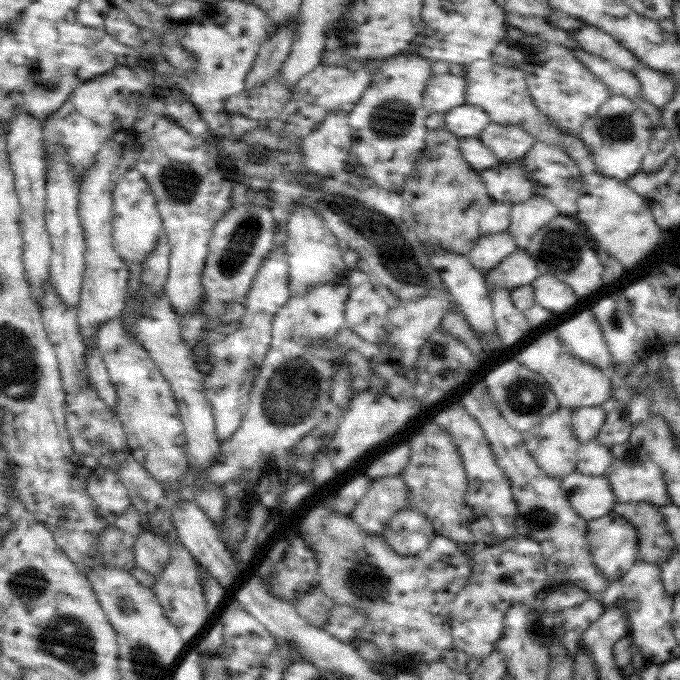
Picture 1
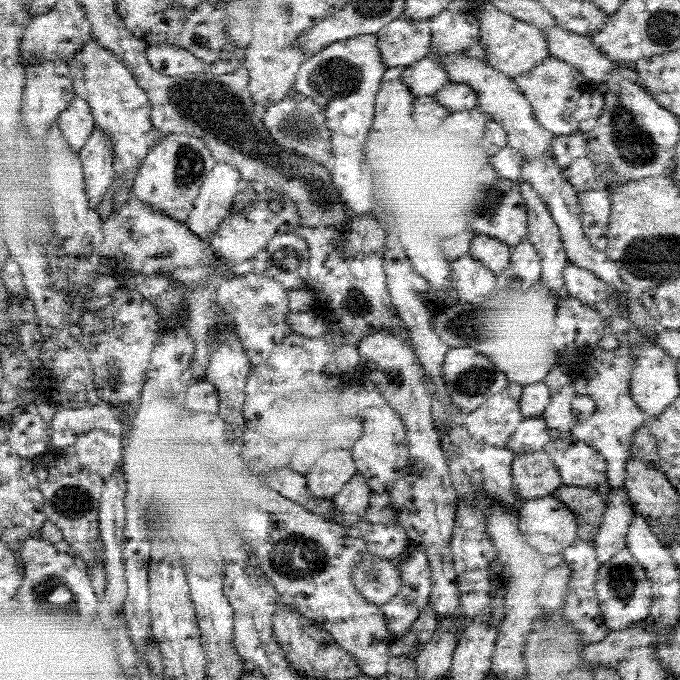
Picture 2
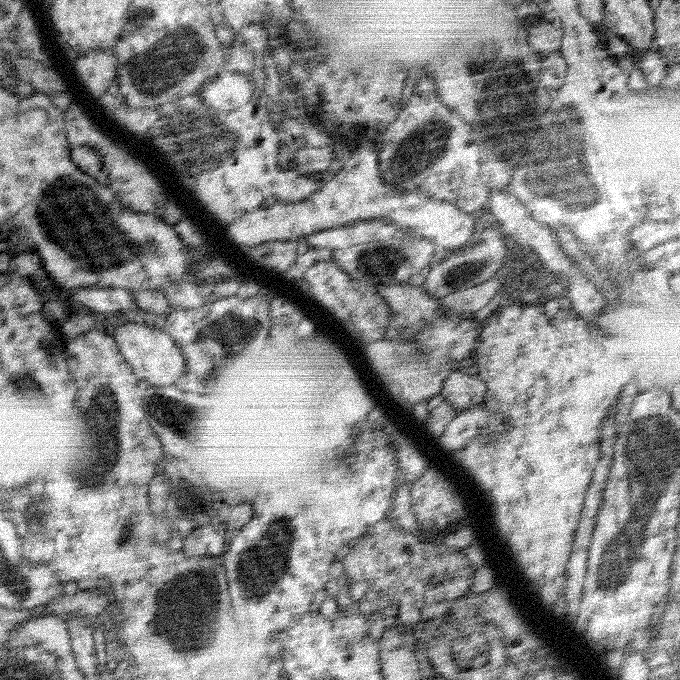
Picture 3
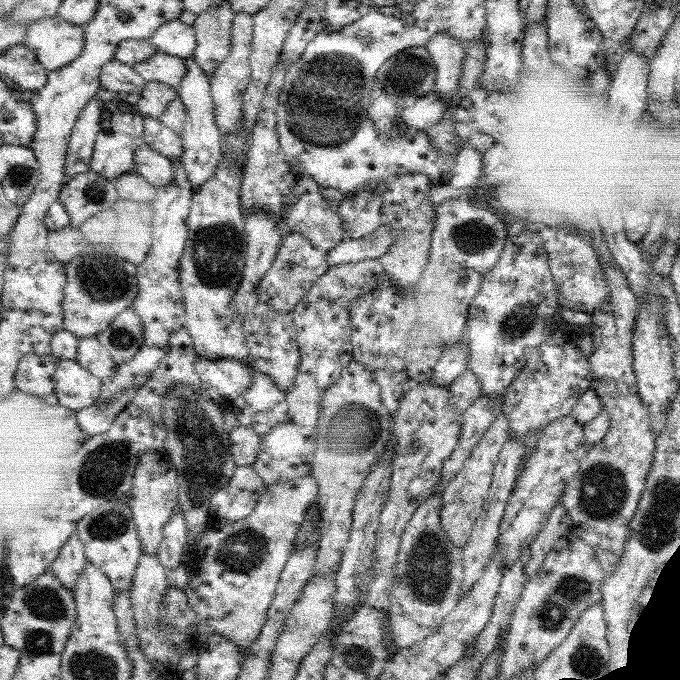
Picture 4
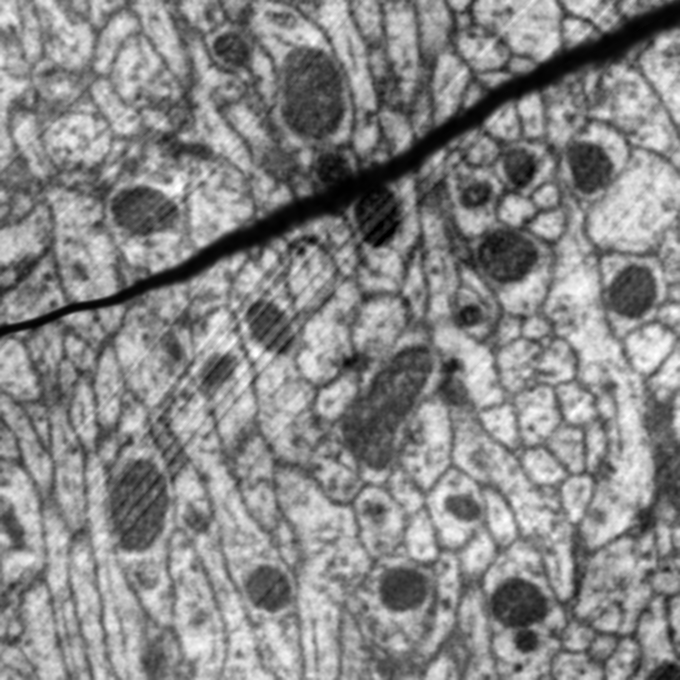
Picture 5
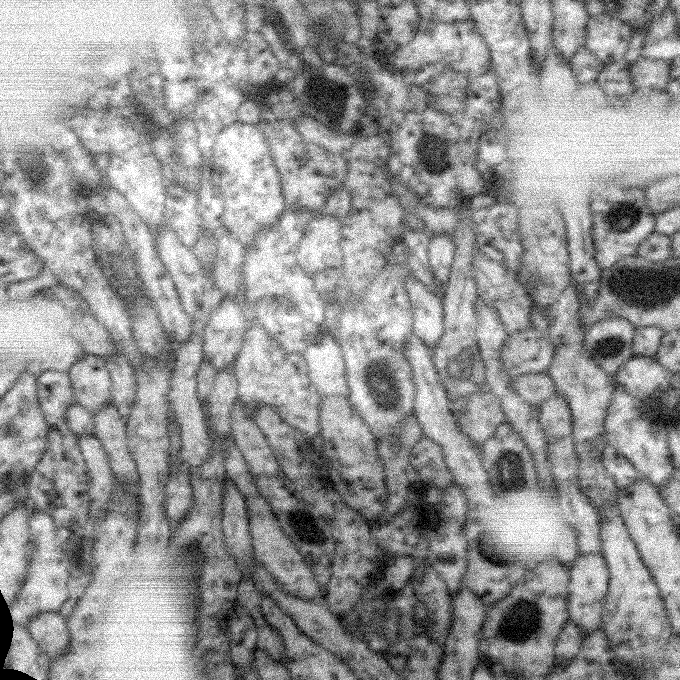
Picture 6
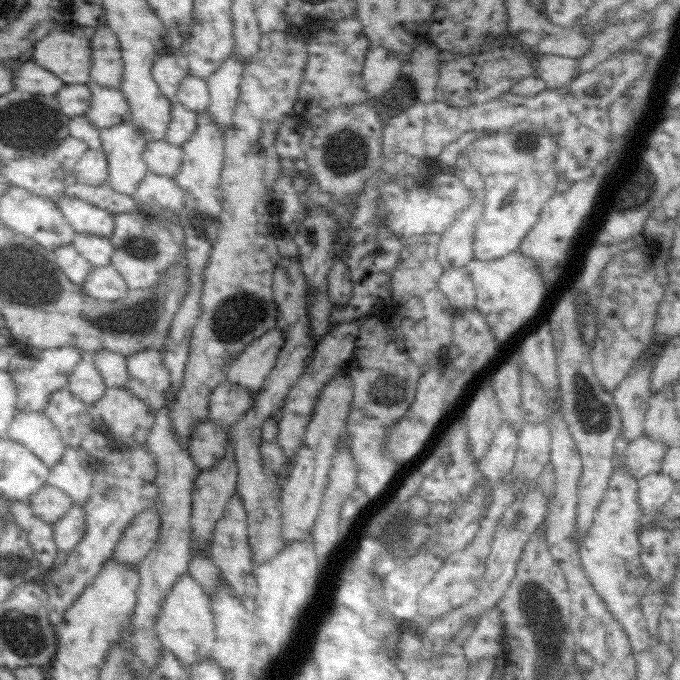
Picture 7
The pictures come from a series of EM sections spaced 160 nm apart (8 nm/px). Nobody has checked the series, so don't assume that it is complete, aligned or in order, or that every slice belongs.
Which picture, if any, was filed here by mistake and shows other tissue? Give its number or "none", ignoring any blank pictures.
3

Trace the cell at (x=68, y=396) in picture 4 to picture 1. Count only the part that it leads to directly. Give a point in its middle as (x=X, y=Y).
(x=593, y=458)

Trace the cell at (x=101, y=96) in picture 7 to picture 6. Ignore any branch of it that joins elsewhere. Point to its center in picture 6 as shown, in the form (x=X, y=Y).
(x=648, y=73)

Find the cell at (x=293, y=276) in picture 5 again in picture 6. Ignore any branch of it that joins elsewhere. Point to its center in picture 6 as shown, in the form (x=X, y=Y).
(x=442, y=249)

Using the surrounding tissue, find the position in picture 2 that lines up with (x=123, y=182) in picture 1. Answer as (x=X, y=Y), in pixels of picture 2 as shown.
(x=64, y=127)

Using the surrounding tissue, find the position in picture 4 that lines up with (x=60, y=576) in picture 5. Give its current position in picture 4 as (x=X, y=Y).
(x=502, y=636)

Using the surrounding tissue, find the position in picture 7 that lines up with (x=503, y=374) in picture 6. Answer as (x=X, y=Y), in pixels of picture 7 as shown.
(x=264, y=424)

